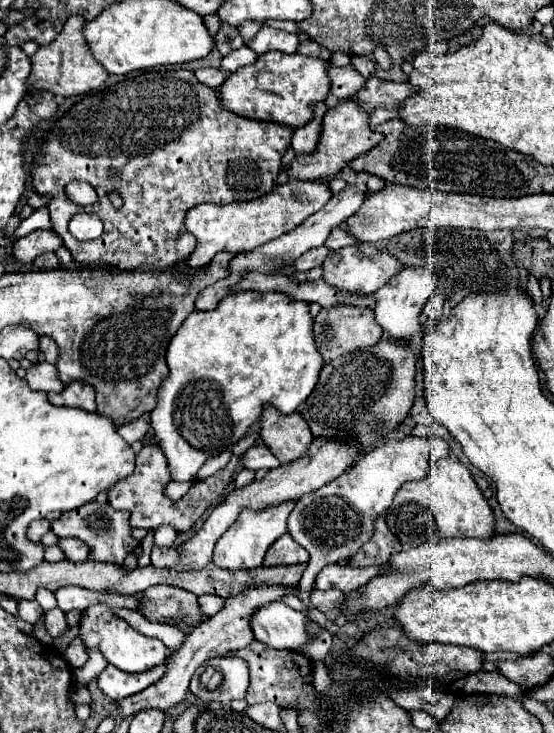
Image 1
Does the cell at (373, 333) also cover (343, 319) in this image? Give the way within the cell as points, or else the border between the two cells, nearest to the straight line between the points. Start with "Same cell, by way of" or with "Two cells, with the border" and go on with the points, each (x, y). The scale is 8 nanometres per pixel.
Same cell, by way of (374, 330)

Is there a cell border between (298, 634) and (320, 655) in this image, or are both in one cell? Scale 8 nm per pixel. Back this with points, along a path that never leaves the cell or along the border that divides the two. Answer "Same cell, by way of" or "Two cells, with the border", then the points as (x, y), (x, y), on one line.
Two cells, with the border (299, 650), (304, 645), (307, 645), (311, 640), (313, 640), (312, 633), (310, 633), (307, 628), (308, 617)

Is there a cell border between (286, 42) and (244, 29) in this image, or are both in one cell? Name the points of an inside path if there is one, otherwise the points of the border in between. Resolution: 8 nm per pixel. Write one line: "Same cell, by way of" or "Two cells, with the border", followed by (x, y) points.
Two cells, with the border (246, 44), (260, 31), (260, 27), (263, 24)

